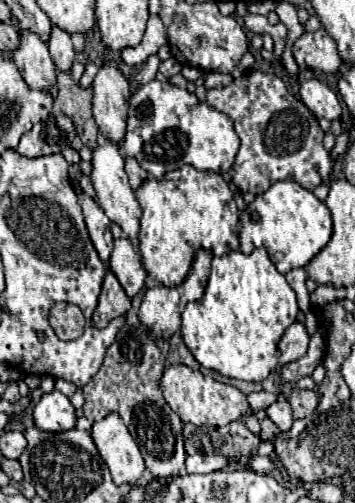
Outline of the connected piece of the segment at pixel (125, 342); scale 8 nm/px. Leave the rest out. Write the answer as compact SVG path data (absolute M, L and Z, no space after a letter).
M130 328L118 332L118 338L106 350L104 364L96 376L82 388L84 406L82 414L90 420L102 420L108 412L118 412L126 426L132 426L132 438L136 440L146 468L156 478L174 478L184 468L184 448L176 450L176 442L182 440L182 420L164 402L160 392L160 378L164 372L162 352L146 330Z

